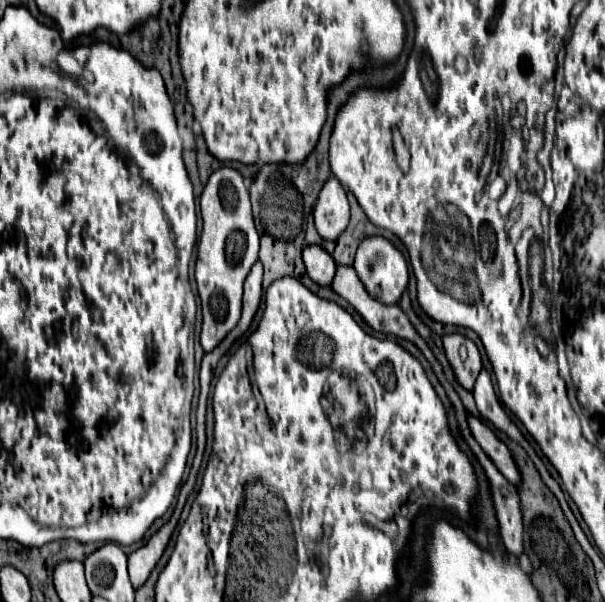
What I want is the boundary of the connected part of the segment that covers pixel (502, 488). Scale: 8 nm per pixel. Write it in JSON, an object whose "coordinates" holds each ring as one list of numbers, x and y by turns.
{"coordinates":[[461,433,467,447,473,451,475,459,479,461,481,469,487,475,487,481,491,485,491,495,493,495,493,505,495,505,495,515,499,523,499,533,505,549,513,555,521,555,523,551,523,519,519,511,519,495,515,487,503,479,503,475,495,469,491,459,483,455,479,445,473,439,467,439,467,433]]}

